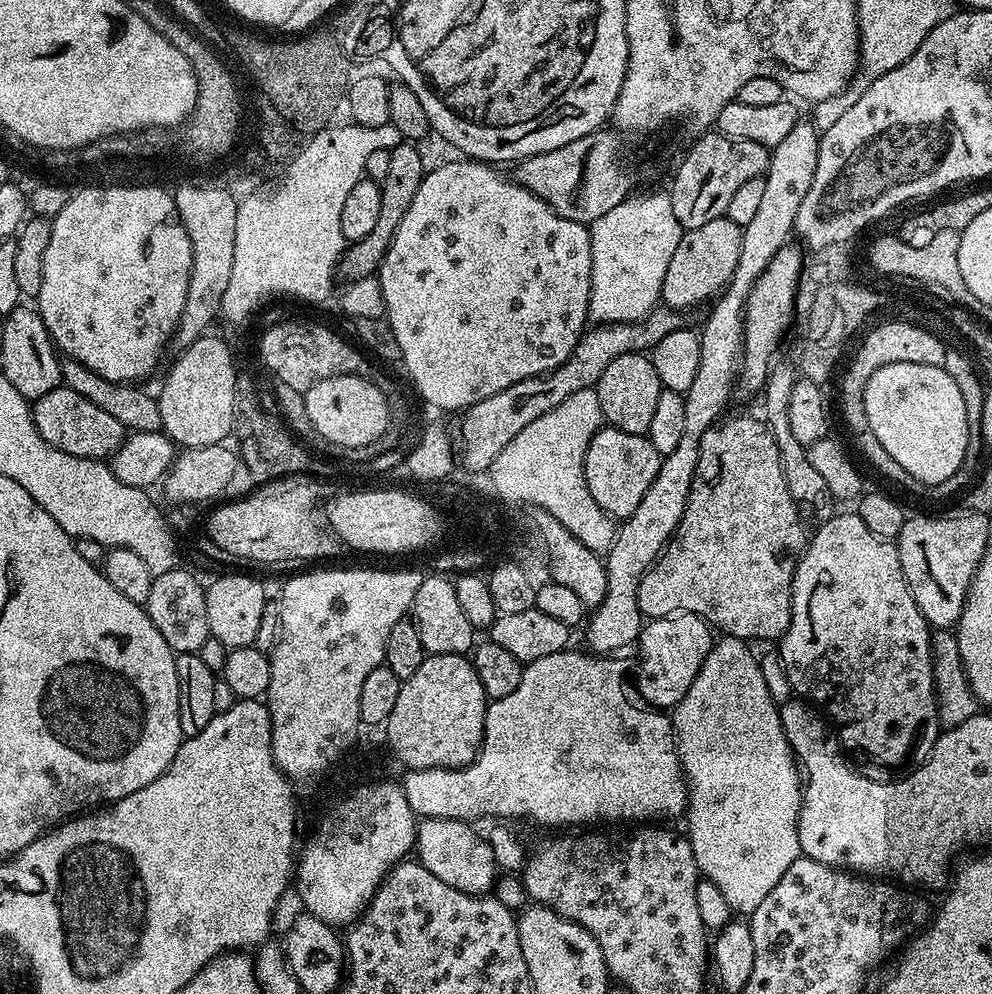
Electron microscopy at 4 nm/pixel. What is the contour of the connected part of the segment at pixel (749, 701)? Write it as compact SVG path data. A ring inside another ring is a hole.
M732 636L717 639L702 662L702 670L698 670L698 678L690 682L690 690L676 703L670 719L688 782L686 835L701 877L718 886L733 913L750 914L802 854L798 842L802 772L784 733L780 709L766 690L757 653Z

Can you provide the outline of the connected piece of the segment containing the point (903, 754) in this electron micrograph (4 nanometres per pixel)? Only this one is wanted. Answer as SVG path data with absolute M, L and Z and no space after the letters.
M837 511L811 533L796 561L792 617L786 634L778 641L778 651L793 693L811 702L831 721L847 751L861 752L880 768L902 767L915 740L920 754L932 751L942 725L936 709L931 637L928 619L910 594L893 541L866 530L866 522L855 511Z

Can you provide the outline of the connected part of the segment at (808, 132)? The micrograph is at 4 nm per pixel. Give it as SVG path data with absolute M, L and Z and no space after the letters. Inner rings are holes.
M800 118L797 119L794 130L790 130L790 134L786 134L786 138L782 138L782 142L778 142L778 146L770 149L768 171L764 176L766 191L760 199L759 209L754 213L754 219L749 224L743 225L742 250L738 254L738 266L734 266L734 274L728 285L724 287L724 291L715 297L714 303L711 305L711 308L713 307L712 313L709 314L704 329L699 329L698 332L700 337L698 374L694 374L694 382L691 384L690 390L683 393L686 406L686 427L684 427L682 439L678 441L678 450L674 450L669 456L661 459L658 474L654 478L654 482L650 482L650 490L646 490L642 502L638 502L638 510L634 510L634 514L627 516L617 527L612 549L606 553L604 560L604 569L608 575L606 578L606 598L602 598L602 602L591 613L586 624L589 644L587 647L593 653L616 654L619 653L616 652L619 648L624 648L627 644L635 645L640 639L642 627L642 617L638 606L640 580L648 573L649 568L659 561L668 541L676 533L676 527L680 525L680 519L692 489L692 479L698 466L702 434L706 434L706 430L713 428L717 421L725 415L725 413L723 414L724 407L727 406L728 399L732 396L732 388L734 392L734 385L740 374L740 359L744 357L744 307L748 301L748 295L754 282L758 282L762 270L766 270L766 266L770 266L770 258L774 258L774 254L778 254L778 250L793 239L798 210L802 206L802 201L806 199L806 193L810 190L810 182L814 182L820 137L821 133L817 132L816 125L812 123L811 119Z

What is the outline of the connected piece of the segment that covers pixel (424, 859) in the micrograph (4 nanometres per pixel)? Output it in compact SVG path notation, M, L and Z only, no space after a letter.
M421 819L416 826L414 852L419 863L430 870L434 878L442 878L446 886L454 886L454 890L462 890L471 896L482 896L495 889L498 867L487 839L472 828L475 827L466 820Z

